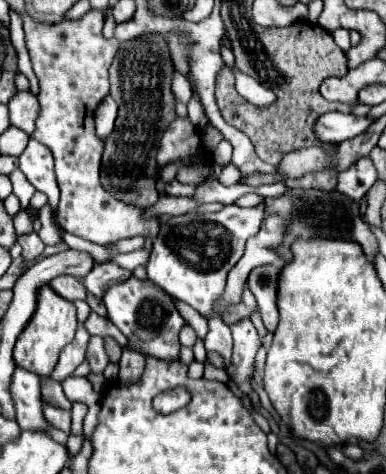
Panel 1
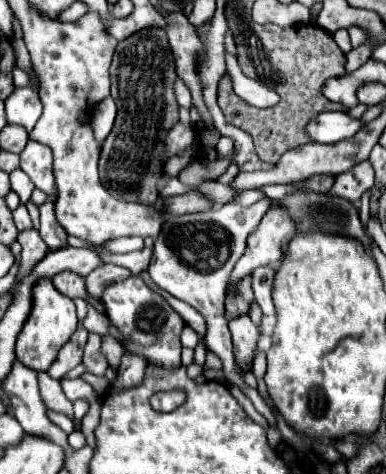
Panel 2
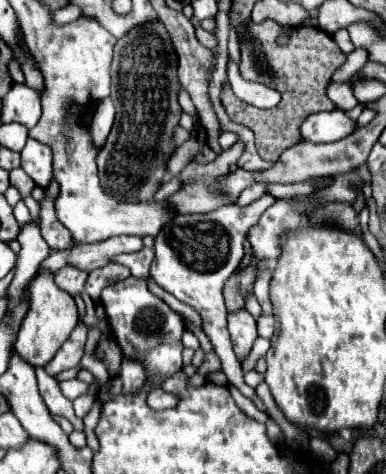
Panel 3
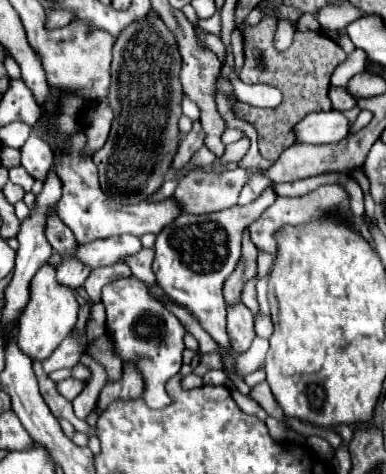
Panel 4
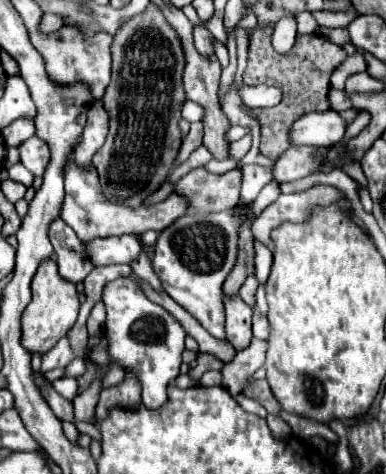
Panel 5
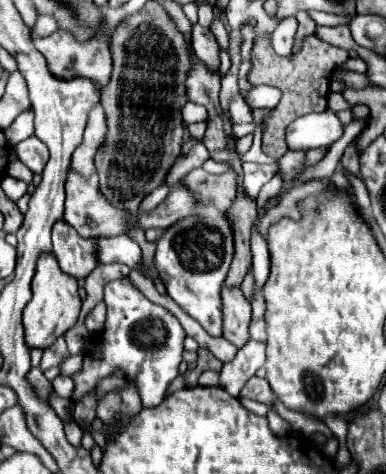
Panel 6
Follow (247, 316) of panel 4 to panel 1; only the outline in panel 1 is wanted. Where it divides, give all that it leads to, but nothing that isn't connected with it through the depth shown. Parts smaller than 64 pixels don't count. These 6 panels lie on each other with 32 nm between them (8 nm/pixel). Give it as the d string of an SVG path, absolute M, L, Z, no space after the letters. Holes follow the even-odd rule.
M242 318L230 326L232 336L234 336L234 354L232 354L232 366L230 366L230 376L234 384L248 394L250 392L250 378L254 374L254 356L260 348L260 336L250 322L250 318Z

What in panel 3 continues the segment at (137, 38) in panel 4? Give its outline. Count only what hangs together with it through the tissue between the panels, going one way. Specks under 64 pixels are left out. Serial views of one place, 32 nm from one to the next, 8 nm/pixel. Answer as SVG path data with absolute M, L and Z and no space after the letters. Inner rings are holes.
M154 20L144 26L136 26L128 30L114 48L112 60L112 102L116 106L116 118L112 132L106 144L98 150L96 164L100 172L100 184L104 192L120 202L152 202L154 192L160 188L162 180L166 178L166 164L176 148L172 148L172 132L176 130L178 122L170 118L170 108L178 108L178 54L174 50L172 38L166 32L164 24Z

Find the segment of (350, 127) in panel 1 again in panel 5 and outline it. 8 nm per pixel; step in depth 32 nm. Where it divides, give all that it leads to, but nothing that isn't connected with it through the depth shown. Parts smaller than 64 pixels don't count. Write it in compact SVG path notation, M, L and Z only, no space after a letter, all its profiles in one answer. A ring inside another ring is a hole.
M312 112L298 118L290 128L290 144L292 146L312 146L312 148L328 148L336 144L346 130L346 122L338 112Z

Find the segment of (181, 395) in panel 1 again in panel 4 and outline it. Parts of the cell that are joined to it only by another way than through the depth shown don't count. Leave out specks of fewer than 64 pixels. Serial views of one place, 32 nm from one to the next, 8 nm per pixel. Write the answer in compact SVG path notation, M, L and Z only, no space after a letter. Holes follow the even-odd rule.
M134 276L114 280L102 290L102 302L106 310L106 329L112 340L114 354L124 362L140 370L144 380L144 402L148 408L164 408L172 400L166 394L166 382L180 372L184 352L184 328L178 318L168 312L158 300L148 294L144 282Z

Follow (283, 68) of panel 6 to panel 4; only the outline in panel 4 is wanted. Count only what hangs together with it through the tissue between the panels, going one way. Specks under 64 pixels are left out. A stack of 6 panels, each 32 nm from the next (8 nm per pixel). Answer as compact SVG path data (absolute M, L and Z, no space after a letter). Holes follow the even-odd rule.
M246 26L244 32L244 50L246 50L246 64L244 64L244 76L248 84L268 84L278 86L284 94L282 102L272 110L252 108L248 104L238 102L236 110L240 116L250 120L258 128L258 146L260 154L268 160L278 160L280 152L284 152L288 146L294 144L294 124L302 120L310 112L330 110L330 76L338 64L346 60L346 52L328 36L322 32L296 32L292 46L286 52L278 52L272 44L276 26Z

